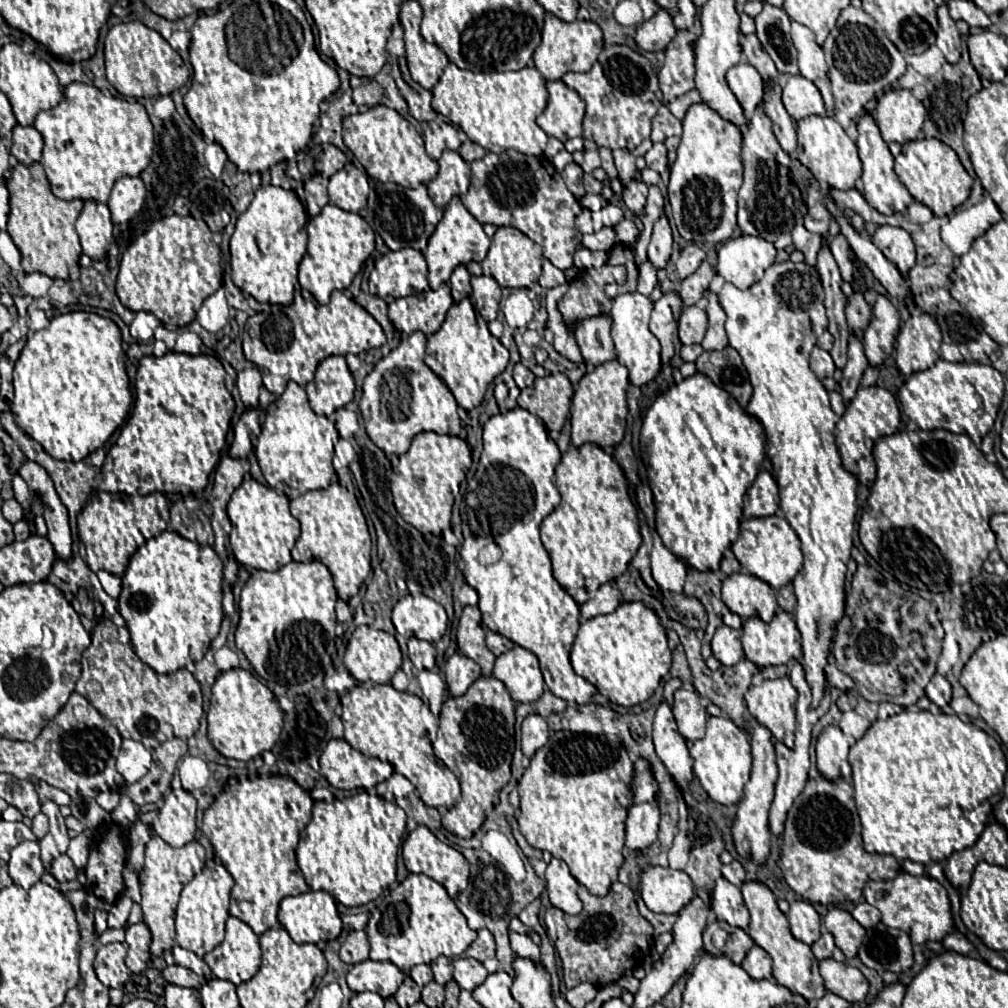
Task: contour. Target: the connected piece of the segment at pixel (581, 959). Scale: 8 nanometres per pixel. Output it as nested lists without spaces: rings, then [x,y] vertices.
[[[616,881],[604,897],[592,895],[582,885],[580,899],[584,909],[578,915],[568,915],[556,907],[550,907],[544,917],[546,933],[562,959],[566,987],[570,989],[582,981],[588,981],[600,989],[608,983],[616,983],[626,969],[634,969],[642,963],[642,959],[650,953],[654,929],[638,913],[634,891],[620,881]]]

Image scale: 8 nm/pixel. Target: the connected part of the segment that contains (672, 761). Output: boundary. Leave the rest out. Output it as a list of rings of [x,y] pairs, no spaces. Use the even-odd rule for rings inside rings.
[[[662,701],[654,717],[654,747],[676,785],[686,789],[694,777],[692,757],[686,747],[686,739],[678,733],[670,705]]]

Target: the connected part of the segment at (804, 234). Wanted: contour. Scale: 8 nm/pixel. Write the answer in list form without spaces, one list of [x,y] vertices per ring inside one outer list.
[[[798,223],[792,229],[792,243],[794,243],[794,247],[798,251],[804,253],[808,265],[816,265],[816,255],[818,255],[820,245],[822,245],[822,237],[820,235],[810,233],[802,223]]]

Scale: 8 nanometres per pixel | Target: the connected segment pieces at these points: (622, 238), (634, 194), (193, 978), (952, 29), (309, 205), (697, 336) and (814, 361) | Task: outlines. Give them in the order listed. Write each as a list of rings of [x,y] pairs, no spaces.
[[[620,221],[616,227],[614,227],[614,231],[616,231],[616,241],[618,243],[624,243],[624,245],[634,245],[634,241],[636,241],[636,237],[638,237],[638,229],[636,229],[636,225],[632,223],[632,221]]]
[[[632,179],[632,181],[628,181],[626,183],[626,187],[624,187],[624,203],[626,203],[626,207],[632,211],[632,213],[636,213],[636,215],[640,215],[640,211],[642,211],[642,207],[644,207],[644,203],[646,203],[646,195],[648,195],[648,187],[642,183],[642,181],[638,181],[638,179]]]
[[[170,965],[164,969],[164,977],[168,983],[174,983],[174,985],[180,985],[180,987],[194,987],[194,989],[200,989],[204,985],[204,981],[190,969],[186,967],[180,967],[180,965]]]
[[[940,5],[936,9],[938,13],[938,21],[940,21],[940,29],[936,33],[936,45],[938,49],[944,53],[948,63],[956,63],[960,59],[960,33],[956,29],[956,21],[950,17],[948,13],[948,5]]]
[[[316,173],[304,183],[304,191],[306,191],[306,211],[310,217],[314,217],[320,213],[324,205],[328,205],[328,179]]]
[[[696,305],[692,307],[684,307],[680,311],[680,319],[678,319],[678,333],[680,333],[680,341],[684,345],[692,345],[692,343],[700,343],[704,339],[706,333],[706,325],[708,325],[708,317],[702,309],[698,309]]]
[[[814,347],[814,349],[812,349],[812,355],[810,355],[810,367],[812,367],[812,371],[818,375],[818,379],[832,377],[834,371],[836,371],[830,353],[824,351],[824,349],[820,349],[820,347]]]

